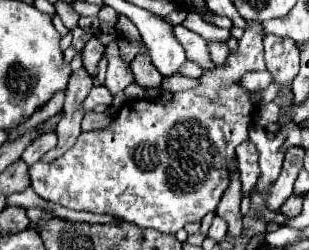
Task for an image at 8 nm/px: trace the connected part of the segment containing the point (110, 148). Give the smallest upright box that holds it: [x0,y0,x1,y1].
[31,21,265,233]

